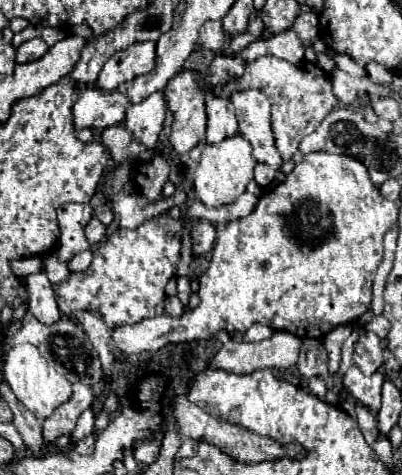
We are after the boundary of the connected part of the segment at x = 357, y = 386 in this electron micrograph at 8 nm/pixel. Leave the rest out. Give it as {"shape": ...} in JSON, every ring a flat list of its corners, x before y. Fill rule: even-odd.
{"shape":[[355,365,343,375,343,385,347,391,365,407,369,407,373,413,379,411,381,407,381,385,383,385,383,375,373,373,373,375,363,375]]}

